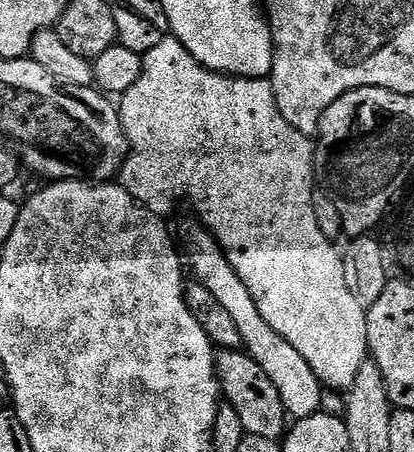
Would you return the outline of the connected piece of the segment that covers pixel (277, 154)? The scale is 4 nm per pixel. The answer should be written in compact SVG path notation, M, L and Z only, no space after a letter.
M173 36L160 40L156 48L142 55L142 71L140 80L128 88L128 92L121 95L118 114L122 118L122 127L126 133L126 145L130 151L126 162L122 166L120 184L131 194L138 203L151 210L153 214L167 216L174 210L178 198L187 198L190 206L195 210L197 221L201 222L214 235L220 248L226 253L228 262L236 270L244 285L252 294L260 315L274 328L280 336L284 336L289 344L296 348L300 355L308 360L308 365L315 372L323 387L334 390L349 391L352 380L356 380L356 372L360 372L360 364L368 361L368 324L366 323L367 307L362 306L348 292L348 284L344 281L344 264L342 254L335 243L320 232L320 224L316 224L314 211L314 195L316 193L316 171L314 168L315 143L307 135L296 132L284 116L276 108L276 96L272 92L272 84L264 78L235 78L229 74L217 74L206 66L202 66L194 59L192 52L180 44L180 40Z

